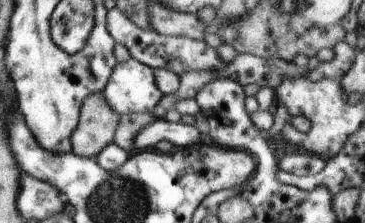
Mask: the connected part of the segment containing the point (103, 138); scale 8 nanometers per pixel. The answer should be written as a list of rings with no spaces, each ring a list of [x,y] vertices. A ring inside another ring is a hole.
[[[89,95],[81,105],[77,125],[69,137],[69,149],[75,157],[97,159],[97,155],[113,143],[115,129],[121,117],[117,117],[101,95]]]

